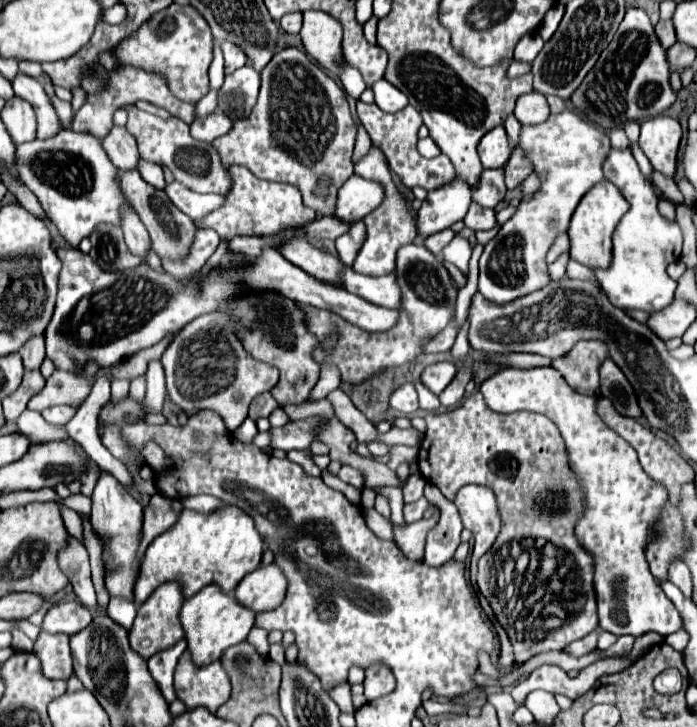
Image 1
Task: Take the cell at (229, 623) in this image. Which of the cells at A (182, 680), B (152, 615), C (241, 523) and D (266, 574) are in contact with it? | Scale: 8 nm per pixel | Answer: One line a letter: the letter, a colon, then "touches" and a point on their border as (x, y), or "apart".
A: touches (197, 664)
B: touches (179, 619)
C: touches (209, 584)
D: touches (243, 605)

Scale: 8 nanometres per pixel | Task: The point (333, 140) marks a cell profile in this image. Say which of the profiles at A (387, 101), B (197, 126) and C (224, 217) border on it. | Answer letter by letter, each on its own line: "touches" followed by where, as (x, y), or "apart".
A: apart
B: touches (224, 133)
C: touches (280, 182)

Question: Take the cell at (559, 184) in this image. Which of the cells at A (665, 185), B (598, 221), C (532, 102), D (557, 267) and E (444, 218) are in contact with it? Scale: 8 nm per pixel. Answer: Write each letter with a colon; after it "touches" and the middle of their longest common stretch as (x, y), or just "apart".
A: apart
B: touches (579, 202)
C: touches (547, 116)
D: touches (549, 273)
E: apart

